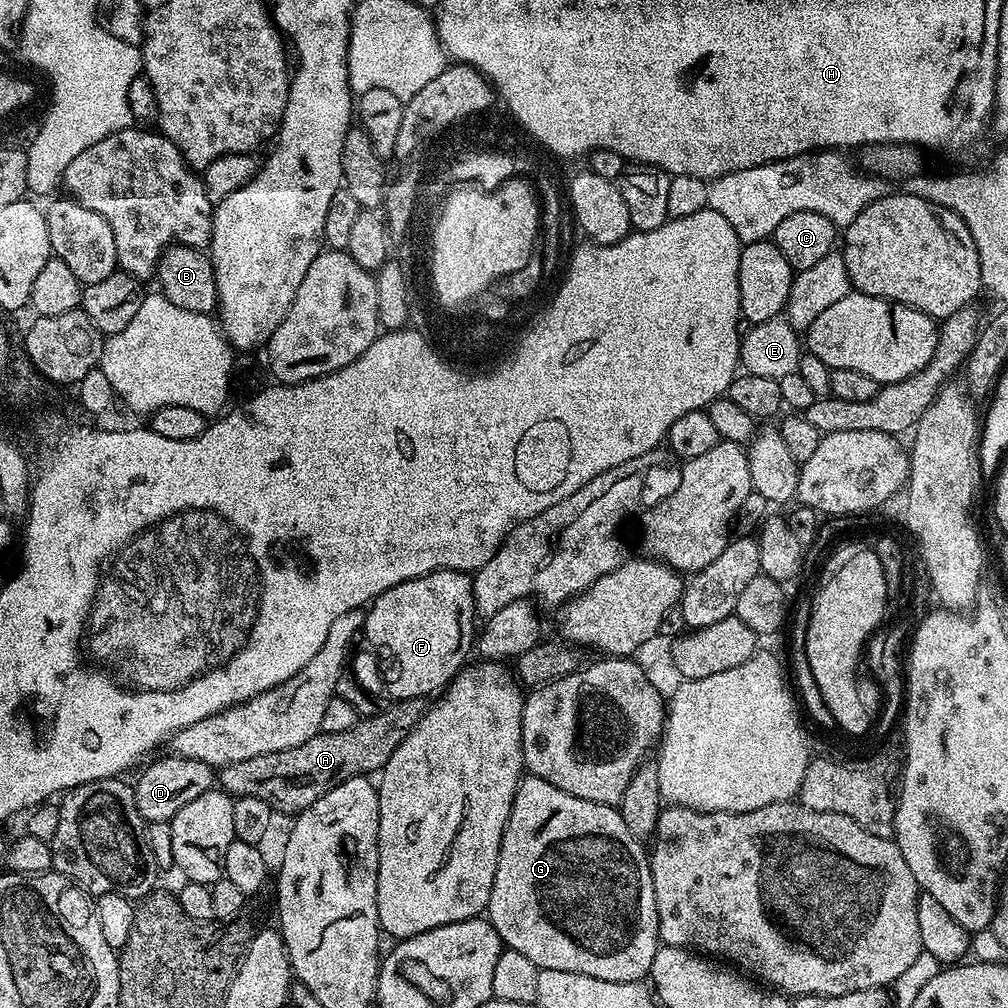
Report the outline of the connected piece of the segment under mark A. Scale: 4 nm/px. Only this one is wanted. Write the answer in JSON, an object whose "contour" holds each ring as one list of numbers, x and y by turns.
{"contour":[[421,698,392,700,389,705,385,712,384,709,378,710,372,716,357,719,356,725,350,730,342,730,342,734,320,732,302,742,302,746,228,764,219,769,219,787,233,798,250,796,264,799,277,813,302,813,334,786,355,776,379,773,390,754,402,746,406,734,414,730,426,711,425,701]]}

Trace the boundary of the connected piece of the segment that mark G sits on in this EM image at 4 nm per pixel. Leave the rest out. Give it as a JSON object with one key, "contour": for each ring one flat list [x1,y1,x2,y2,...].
{"contour":[[531,774,525,775,516,787,514,802,510,810,510,818,506,822,506,830,502,834,498,866,494,874,494,886,490,890,486,919,494,926,500,936,500,943,505,949,512,949,524,954,536,964,538,969,569,971,570,974,589,975,590,978,604,979,606,982,634,983,643,981,649,975,651,962,655,952,662,944,658,930,658,910,654,902,654,882,648,865,648,852,630,826,622,818,619,807,598,802,586,802,586,798,574,798,574,794,566,794,550,782]]}

